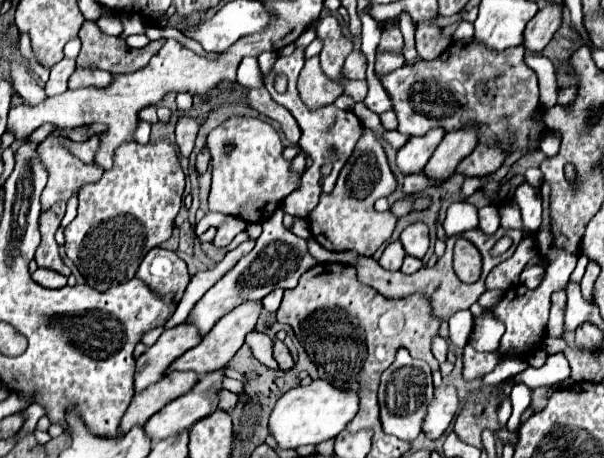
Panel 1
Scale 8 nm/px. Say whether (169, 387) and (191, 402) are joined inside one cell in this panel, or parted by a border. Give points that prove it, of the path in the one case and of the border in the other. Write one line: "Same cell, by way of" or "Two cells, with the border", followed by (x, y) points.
Two cells, with the border (144, 425), (152, 415), (155, 415), (168, 403), (177, 399), (180, 395), (185, 395), (188, 391), (191, 391), (192, 387), (195, 387), (199, 376)

